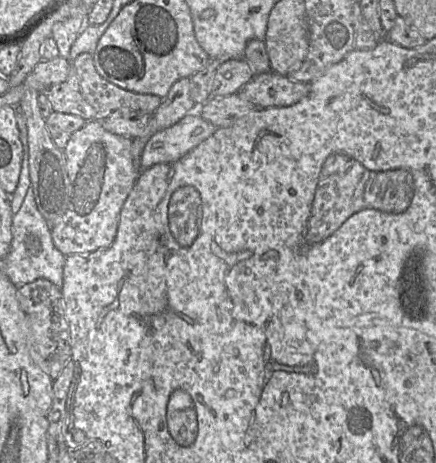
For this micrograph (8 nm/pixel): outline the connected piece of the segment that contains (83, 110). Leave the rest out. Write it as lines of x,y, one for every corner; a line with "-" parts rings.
72,64
64,82
41,93
46,95
54,112
76,115
86,121
96,119
94,108
82,95
79,78

